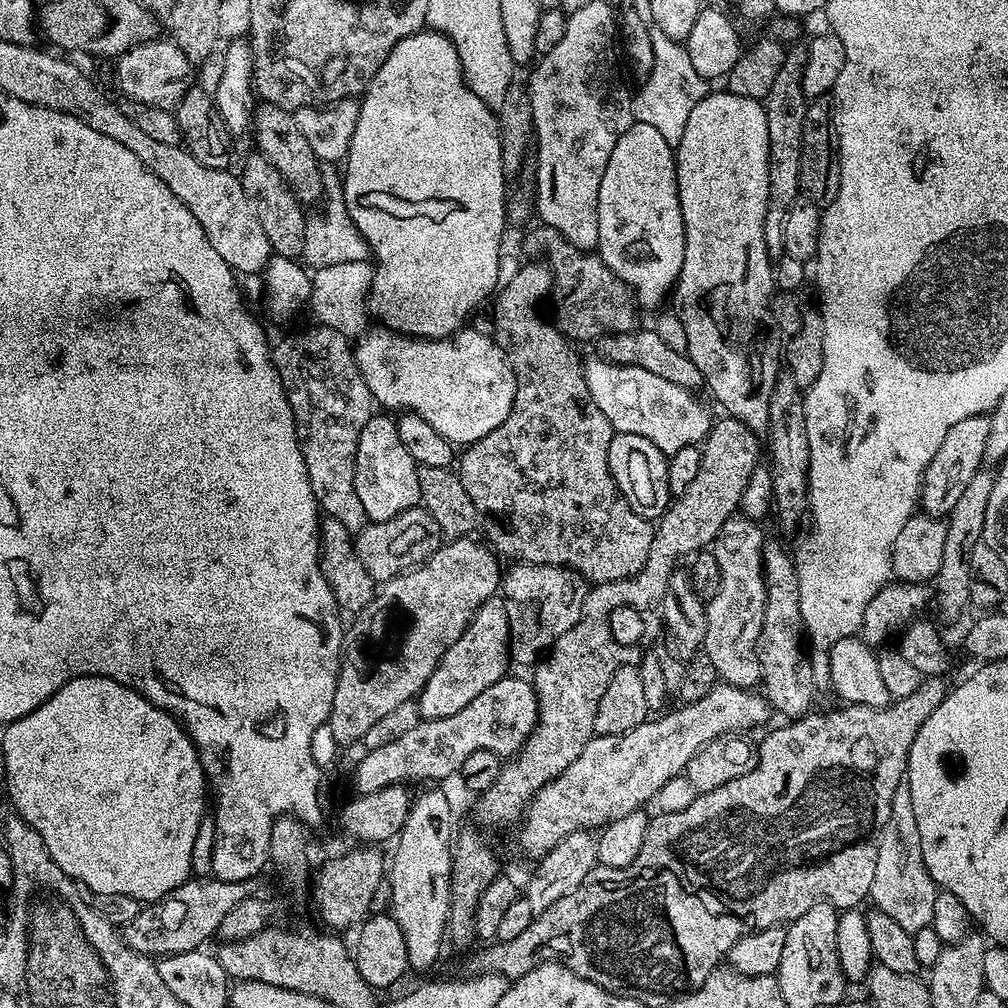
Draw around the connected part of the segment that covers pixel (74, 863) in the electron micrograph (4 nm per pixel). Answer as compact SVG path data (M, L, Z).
M75 676L66 681L46 702L42 702L33 712L7 725L4 732L4 776L8 779L8 796L16 815L34 829L42 838L50 858L58 862L61 870L77 885L83 886L89 893L126 894L141 902L161 900L185 880L193 875L192 851L194 837L198 835L198 826L206 814L204 792L206 796L206 777L200 765L200 756L196 744L188 736L183 724L164 709L154 706L142 694L122 686L105 676Z

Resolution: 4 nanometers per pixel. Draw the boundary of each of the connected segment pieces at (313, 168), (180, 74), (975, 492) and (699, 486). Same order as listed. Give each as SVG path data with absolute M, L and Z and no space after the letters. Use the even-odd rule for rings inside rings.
M260 102L252 109L251 135L256 135L259 155L262 155L282 174L282 178L290 186L290 190L297 199L306 206L319 203L323 197L323 175L320 162L316 159L304 135L298 131L292 112L286 108L279 108L276 104Z
M157 38L142 46L134 46L123 52L115 64L116 84L124 91L123 95L129 100L146 102L146 106L175 109L176 103L194 84L192 61L188 60L178 45L173 44L168 38Z
M981 470L970 478L966 490L958 502L954 502L954 510L950 510L946 517L946 546L942 553L942 566L938 566L938 574L934 581L934 604L940 607L940 612L948 620L956 620L964 612L964 607L969 607L972 595L970 594L970 550L978 546L978 542L984 539L984 523L986 522L986 505L990 503L990 490L994 490L995 475L991 471Z
M727 414L721 415L713 423L712 429L702 441L700 457L702 463L698 466L698 474L686 490L682 490L680 496L675 497L669 503L668 509L658 521L658 527L654 531L654 542L650 546L648 560L632 576L627 576L614 582L605 584L592 584L588 589L584 605L580 611L578 622L566 630L548 649L546 655L531 669L530 683L537 696L537 714L539 720L525 744L520 751L511 757L501 767L498 778L494 784L485 792L479 793L476 800L476 820L484 828L504 828L507 824L519 825L523 815L528 811L528 803L532 801L532 796L542 790L570 762L574 762L586 750L586 746L596 735L594 730L594 714L598 714L598 702L602 698L602 690L606 690L606 682L610 682L612 671L621 668L624 664L639 665L642 655L641 649L637 645L622 646L616 644L610 634L610 614L618 606L632 605L633 608L649 610L661 603L668 589L668 583L673 572L677 571L680 559L691 557L693 554L707 549L715 541L716 536L722 530L724 523L740 507L742 490L746 490L746 482L750 482L750 474L762 464L762 440L755 436L742 422L738 422L734 417Z

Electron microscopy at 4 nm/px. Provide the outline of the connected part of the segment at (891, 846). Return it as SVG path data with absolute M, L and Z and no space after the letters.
M906 790L898 791L890 806L890 818L886 818L886 826L882 826L880 831L878 866L874 869L871 903L894 918L904 930L914 934L931 925L937 891L936 883L930 878L922 858L922 838L918 838L918 822L914 819L910 794Z

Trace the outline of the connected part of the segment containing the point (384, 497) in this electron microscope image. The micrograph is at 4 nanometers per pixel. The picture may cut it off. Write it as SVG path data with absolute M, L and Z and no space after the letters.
M373 414L370 422L362 426L362 434L358 434L354 490L358 490L362 510L366 510L368 519L372 522L386 522L420 504L418 465L414 458L410 458L406 446L402 446L399 441L396 423L391 415Z

